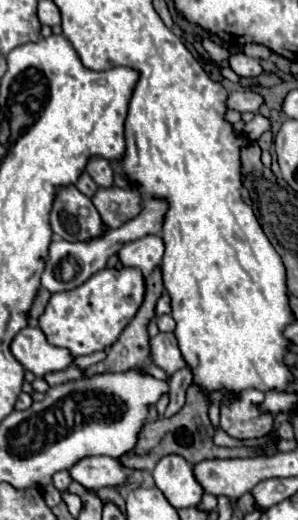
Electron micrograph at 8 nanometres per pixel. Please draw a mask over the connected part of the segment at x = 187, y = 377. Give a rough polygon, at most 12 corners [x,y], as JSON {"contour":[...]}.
{"contour":[[184,367],[170,377],[170,405],[162,417],[172,417],[184,407],[184,393],[194,381]]}

